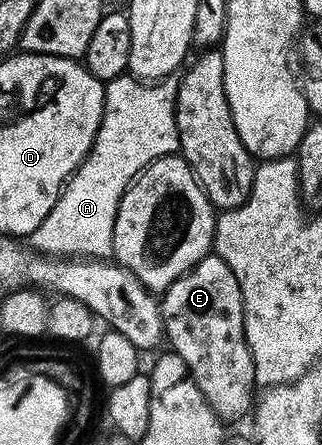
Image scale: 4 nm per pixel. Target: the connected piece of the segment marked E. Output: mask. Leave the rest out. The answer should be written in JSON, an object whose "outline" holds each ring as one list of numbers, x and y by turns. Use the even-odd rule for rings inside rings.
{"outline":[[216,254,204,256,189,272,182,274,171,286,165,289,159,300,162,314,164,339,173,343,172,351,186,363,189,376,198,384,203,398,222,422,248,417,255,404,255,366,253,355,245,341,245,307,239,290,239,282]]}

